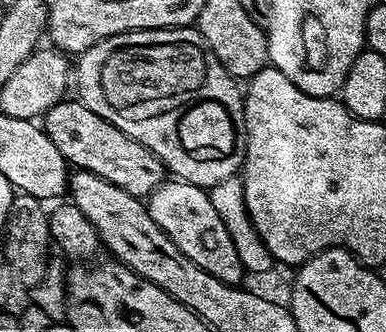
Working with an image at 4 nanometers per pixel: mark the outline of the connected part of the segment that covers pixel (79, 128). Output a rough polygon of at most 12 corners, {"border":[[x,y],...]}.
{"border":[[82,101],[41,119],[68,167],[140,200],[163,160]]}

